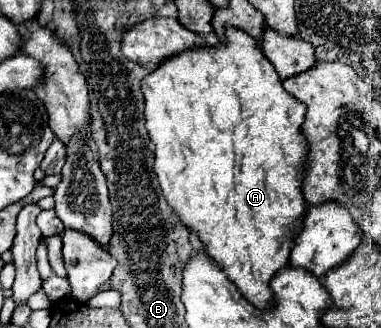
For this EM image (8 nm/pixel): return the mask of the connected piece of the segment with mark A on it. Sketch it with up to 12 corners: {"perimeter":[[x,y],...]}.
{"perimeter":[[258,42],[142,82],[178,220],[258,310],[302,230],[306,106]]}

